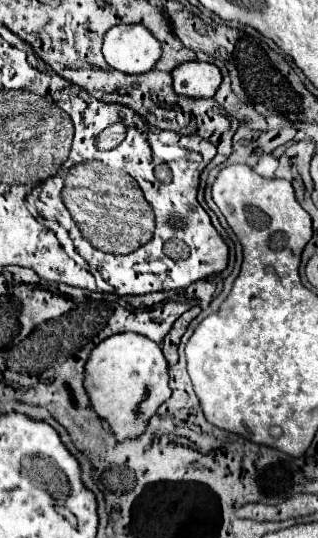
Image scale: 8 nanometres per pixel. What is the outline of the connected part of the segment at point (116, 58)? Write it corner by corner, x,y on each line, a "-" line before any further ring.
115,25
105,33
101,53
121,73
147,73
159,61
161,45
143,25

